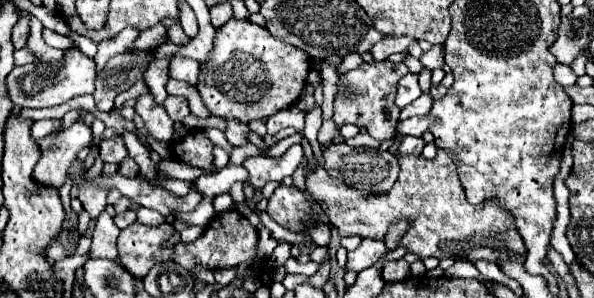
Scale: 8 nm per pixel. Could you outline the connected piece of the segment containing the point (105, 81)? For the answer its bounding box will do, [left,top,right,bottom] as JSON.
[92,47,156,111]

